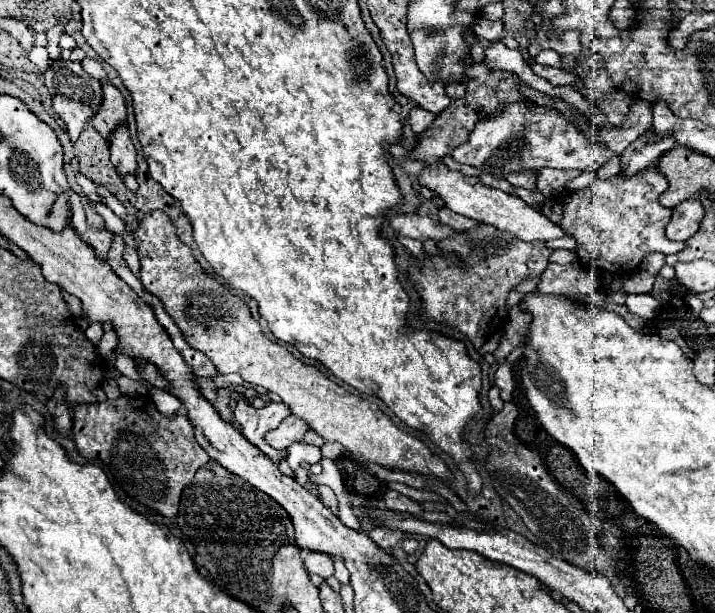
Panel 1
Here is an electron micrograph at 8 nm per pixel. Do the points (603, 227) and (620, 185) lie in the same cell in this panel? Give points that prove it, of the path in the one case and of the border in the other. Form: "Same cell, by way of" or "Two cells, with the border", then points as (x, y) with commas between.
Same cell, by way of (614, 206)

